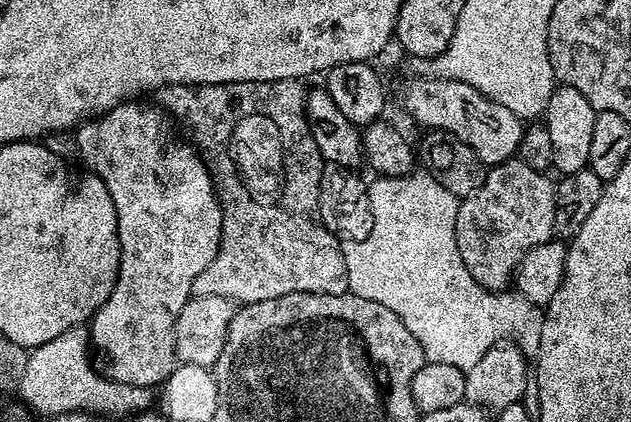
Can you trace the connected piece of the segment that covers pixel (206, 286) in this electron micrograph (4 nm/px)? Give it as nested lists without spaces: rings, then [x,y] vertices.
[[[272,80],[175,84],[160,93],[160,107],[193,135],[192,143],[209,167],[221,202],[221,245],[211,266],[193,280],[196,295],[218,296],[246,305],[296,292],[343,294],[349,291],[342,241],[325,229],[319,211],[326,161],[321,159],[315,138],[311,138],[305,117],[306,91],[306,85],[300,80]]]

